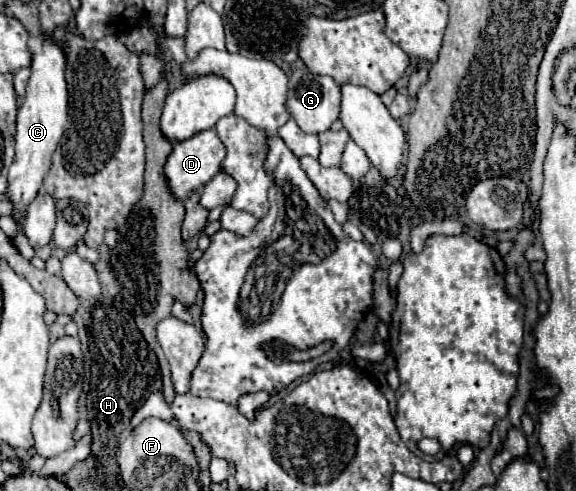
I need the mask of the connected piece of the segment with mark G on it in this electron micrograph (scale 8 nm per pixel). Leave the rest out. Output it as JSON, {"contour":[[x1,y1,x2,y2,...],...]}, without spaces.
{"contour":[[295,69,289,75,287,111,297,121,301,131,315,133,315,135,321,131,327,131,331,123,339,117,339,101,341,101,341,89,331,77,315,75,309,69]]}

